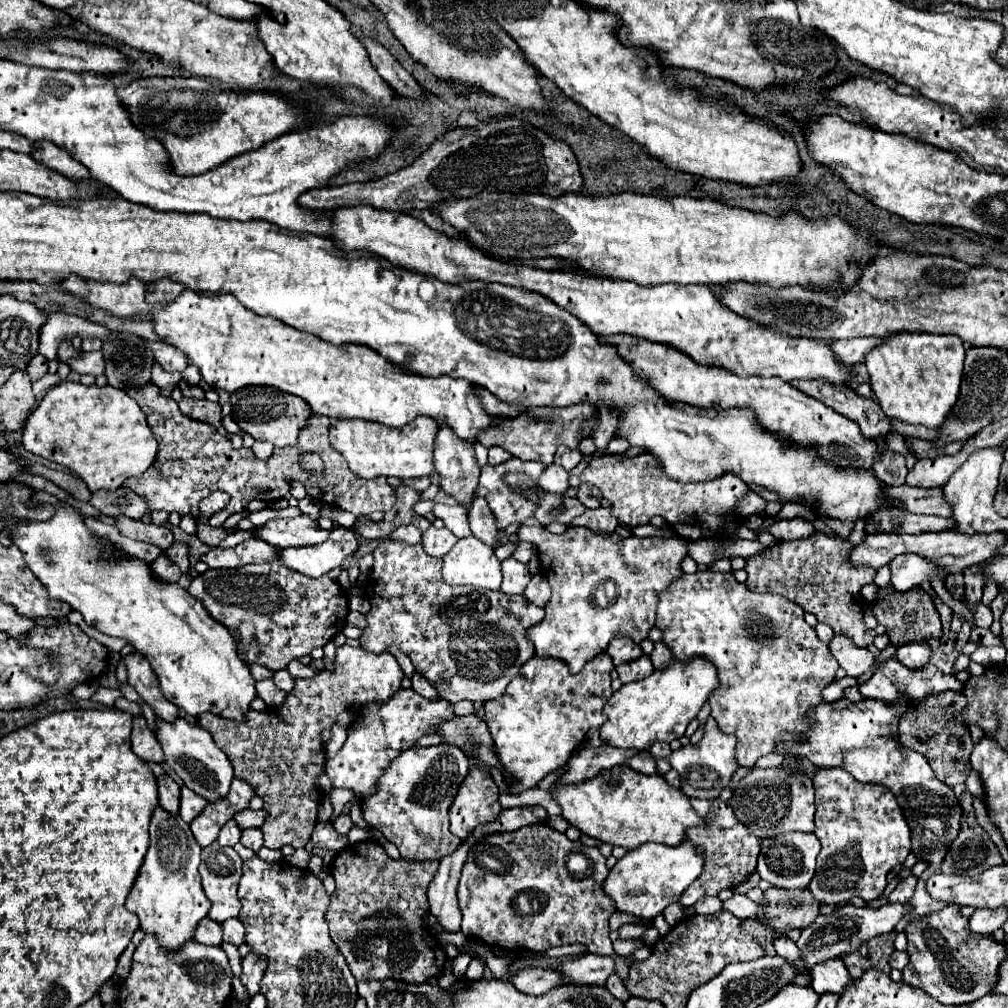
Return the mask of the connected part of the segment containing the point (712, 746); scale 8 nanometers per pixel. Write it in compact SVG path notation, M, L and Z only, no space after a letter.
M709 718L705 724L705 734L703 734L701 742L699 744L687 744L687 746L671 752L671 756L667 756L667 762L671 764L673 770L679 772L681 790L687 796L711 800L711 798L717 798L721 794L721 790L729 784L733 772L739 768L733 750L735 750L735 736L723 734L719 730L719 726L715 724L715 720Z

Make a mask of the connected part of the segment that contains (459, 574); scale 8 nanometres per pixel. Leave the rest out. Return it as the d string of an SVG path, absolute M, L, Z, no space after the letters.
M475 536L461 538L443 556L443 580L447 584L471 584L489 590L501 586L501 562L491 546L475 540Z

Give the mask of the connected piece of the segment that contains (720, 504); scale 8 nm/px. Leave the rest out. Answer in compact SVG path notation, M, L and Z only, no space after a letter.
M639 454L633 458L613 458L595 456L589 466L579 476L581 482L593 484L601 490L603 498L611 502L611 514L629 528L649 524L653 516L663 516L677 536L685 540L699 538L727 538L723 530L723 518L731 518L735 502L749 492L749 486L735 474L723 474L711 482L683 484L669 480L667 474L651 460L649 454Z

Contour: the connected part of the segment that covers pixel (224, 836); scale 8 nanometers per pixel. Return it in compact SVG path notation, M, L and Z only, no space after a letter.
M229 820L229 822L221 828L217 842L219 842L219 846L235 846L239 840L241 840L241 828L237 826L235 820Z

